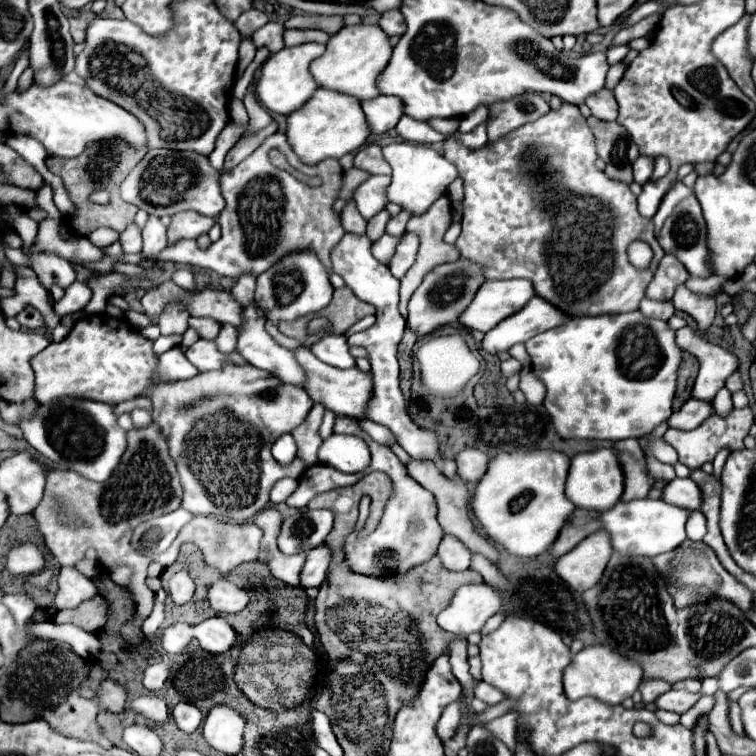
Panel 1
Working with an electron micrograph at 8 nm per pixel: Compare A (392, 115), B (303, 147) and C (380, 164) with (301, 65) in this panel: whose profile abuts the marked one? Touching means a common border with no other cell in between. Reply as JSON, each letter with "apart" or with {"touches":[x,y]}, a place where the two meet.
{"A":"apart","B":{"touches":[303,103]},"C":"apart"}

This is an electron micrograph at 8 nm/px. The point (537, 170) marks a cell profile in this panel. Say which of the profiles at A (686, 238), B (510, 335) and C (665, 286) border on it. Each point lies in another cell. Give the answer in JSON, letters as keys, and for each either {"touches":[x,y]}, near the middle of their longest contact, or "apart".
{"A":{"touches":[656,238]},"B":{"touches":[552,304]},"C":{"touches":[653,275]}}

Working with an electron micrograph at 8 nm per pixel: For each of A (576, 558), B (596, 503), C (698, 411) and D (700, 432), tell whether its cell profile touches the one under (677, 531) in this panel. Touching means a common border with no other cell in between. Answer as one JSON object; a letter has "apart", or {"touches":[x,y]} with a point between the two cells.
{"A":{"touches":[609,538]},"B":{"touches":[610,506]},"C":"apart","D":"apart"}

